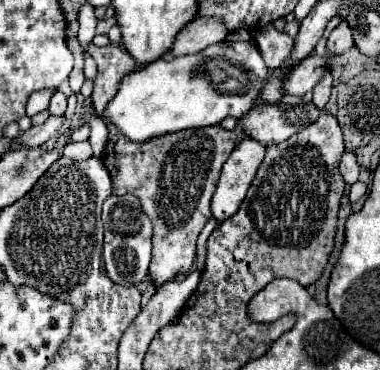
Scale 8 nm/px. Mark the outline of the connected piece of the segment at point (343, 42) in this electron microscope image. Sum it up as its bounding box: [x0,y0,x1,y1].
[328,21,354,55]

